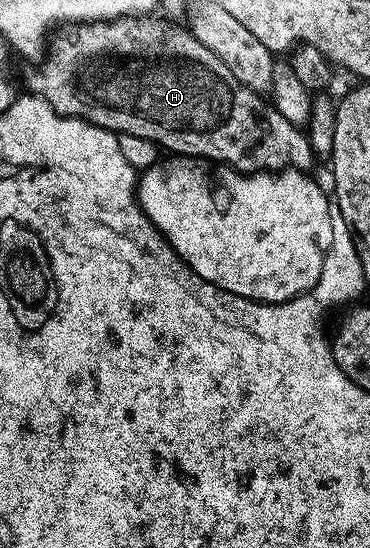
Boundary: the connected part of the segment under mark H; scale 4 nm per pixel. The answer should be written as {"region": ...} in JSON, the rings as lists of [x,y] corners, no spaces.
{"region":[[[134,16],[114,18],[111,22],[69,24],[58,29],[52,35],[45,57],[32,67],[28,93],[47,100],[57,114],[66,118],[82,118],[118,136],[130,134],[145,142],[158,142],[173,156],[208,160],[247,174],[290,168],[312,171],[315,155],[308,137],[283,120],[277,110],[268,105],[257,106],[258,95],[235,80],[231,68],[211,48],[203,48],[192,32],[165,22],[160,22],[157,16]]]}

